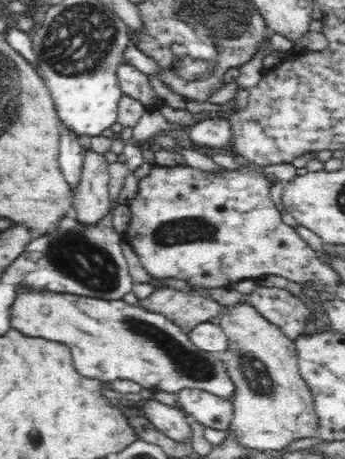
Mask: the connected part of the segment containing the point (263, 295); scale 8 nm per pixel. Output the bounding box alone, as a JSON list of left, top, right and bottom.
[247,287,311,340]

